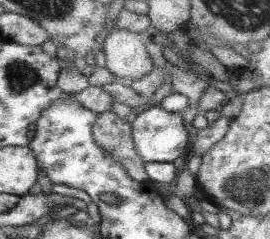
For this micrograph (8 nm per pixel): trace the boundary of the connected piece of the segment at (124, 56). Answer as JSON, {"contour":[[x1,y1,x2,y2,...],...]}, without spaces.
{"contour":[[126,28,111,30,104,38,101,51,105,57,105,68,117,82,129,86,144,78,153,68,144,43,152,42,150,33,132,32]]}

